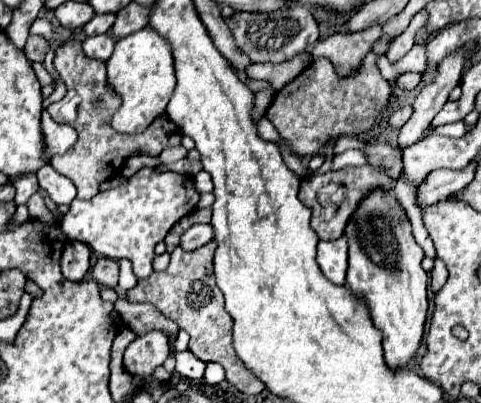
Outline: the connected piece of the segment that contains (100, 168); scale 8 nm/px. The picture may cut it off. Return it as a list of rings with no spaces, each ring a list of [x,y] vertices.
[[[71,40],[71,42],[65,42],[63,46],[59,46],[55,50],[53,66],[55,66],[59,78],[65,82],[67,94],[65,94],[65,98],[61,102],[55,102],[55,104],[51,104],[47,108],[47,112],[51,114],[51,118],[59,122],[61,120],[59,118],[59,108],[63,104],[67,104],[73,96],[81,98],[81,106],[79,106],[79,118],[75,122],[69,122],[69,126],[77,130],[77,142],[75,142],[75,146],[67,154],[63,154],[63,156],[53,156],[49,164],[59,174],[67,176],[75,184],[79,200],[93,198],[99,192],[99,184],[101,182],[119,176],[125,160],[133,152],[141,152],[141,154],[147,154],[147,156],[159,156],[165,148],[181,144],[181,132],[177,130],[177,126],[167,116],[157,118],[141,134],[117,134],[109,126],[109,118],[119,108],[119,96],[105,82],[105,62],[87,58],[83,54],[83,50],[81,50],[81,42]]]

